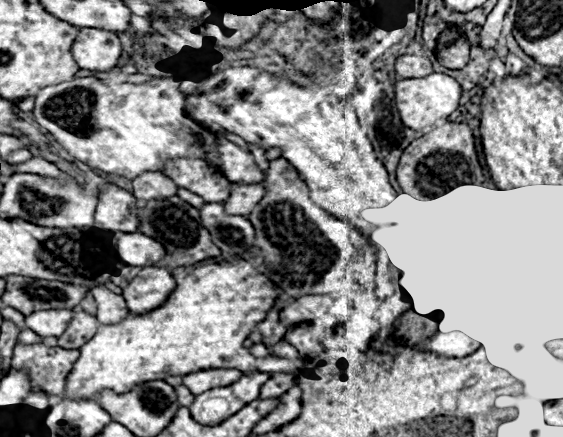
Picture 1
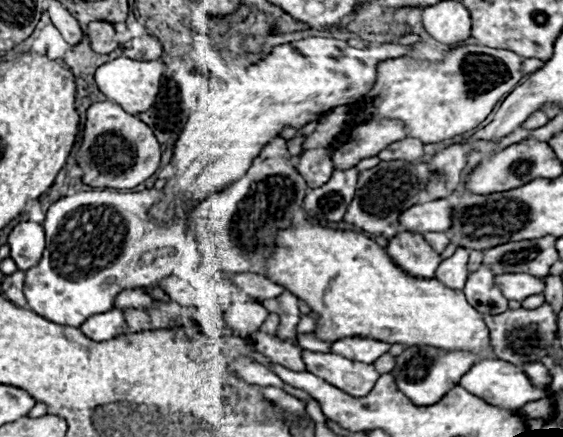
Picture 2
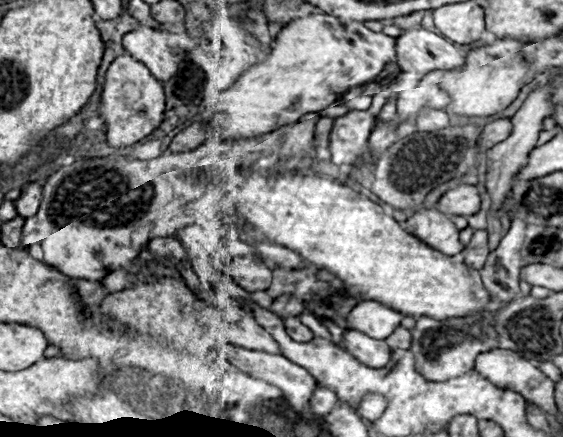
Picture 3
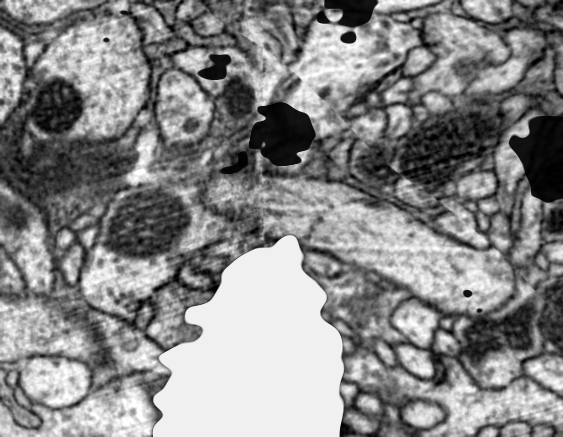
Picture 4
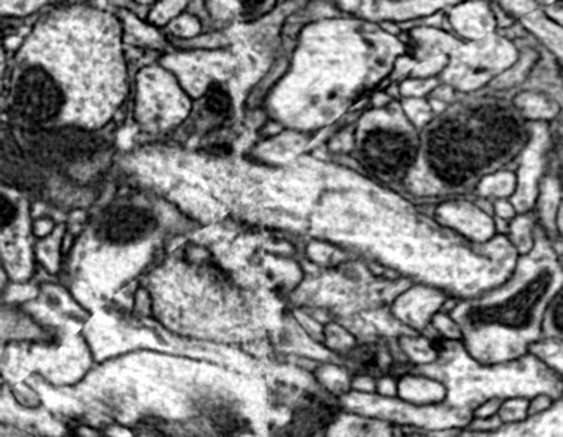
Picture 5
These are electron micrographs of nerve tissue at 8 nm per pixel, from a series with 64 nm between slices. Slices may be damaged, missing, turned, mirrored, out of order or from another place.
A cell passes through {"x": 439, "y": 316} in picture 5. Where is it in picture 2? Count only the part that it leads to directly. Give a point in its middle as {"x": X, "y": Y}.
{"x": 384, "y": 366}

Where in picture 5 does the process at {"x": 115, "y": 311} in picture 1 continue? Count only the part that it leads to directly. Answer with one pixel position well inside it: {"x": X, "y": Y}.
{"x": 521, "y": 228}

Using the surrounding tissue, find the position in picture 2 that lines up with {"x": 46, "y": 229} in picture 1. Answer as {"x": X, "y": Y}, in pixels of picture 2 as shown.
{"x": 511, "y": 193}

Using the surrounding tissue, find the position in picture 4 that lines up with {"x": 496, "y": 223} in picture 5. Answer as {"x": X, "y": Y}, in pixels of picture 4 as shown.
{"x": 478, "y": 220}

